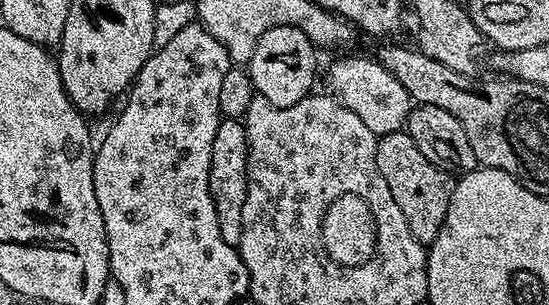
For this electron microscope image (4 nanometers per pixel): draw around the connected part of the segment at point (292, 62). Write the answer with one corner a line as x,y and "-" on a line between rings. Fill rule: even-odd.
284,25
263,31
259,43
255,43
255,51
247,66
254,94
267,99
267,103
275,107
291,107
310,96
314,92
313,76
317,73
317,53
311,39
307,39
299,27

